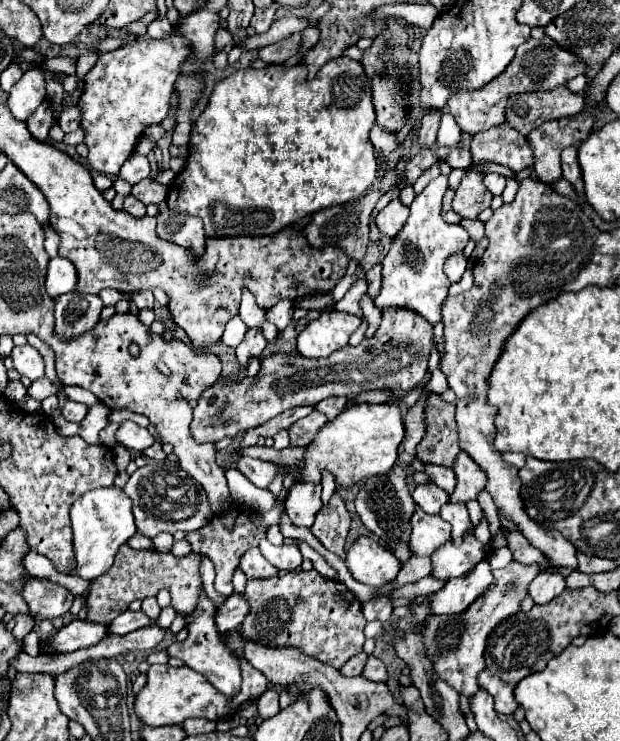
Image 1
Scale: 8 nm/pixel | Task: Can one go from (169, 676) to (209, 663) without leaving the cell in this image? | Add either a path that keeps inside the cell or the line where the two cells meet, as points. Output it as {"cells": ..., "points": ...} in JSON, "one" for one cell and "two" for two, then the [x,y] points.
{"cells":"two","points":[[185,666],[207,677],[208,681],[225,696],[233,698],[233,696],[238,694]]}

